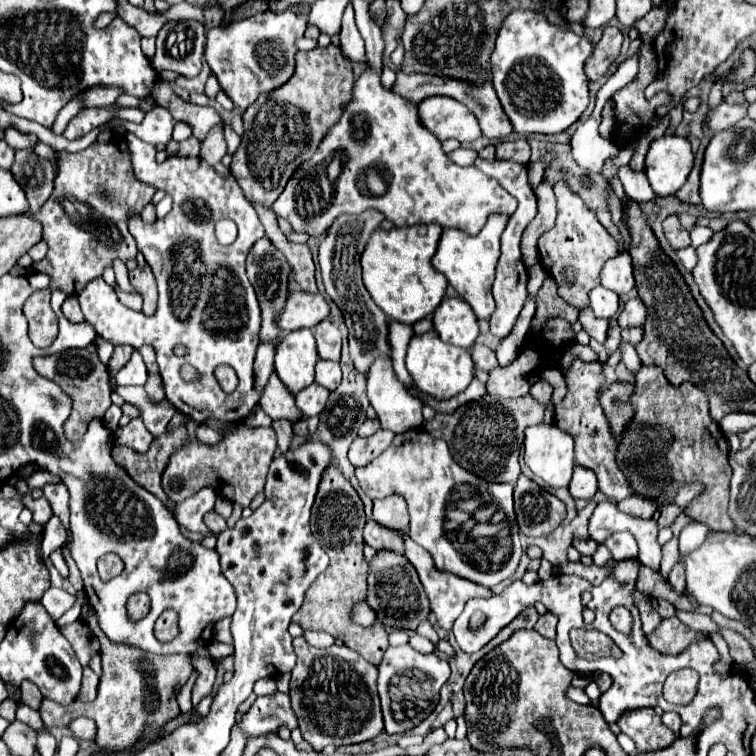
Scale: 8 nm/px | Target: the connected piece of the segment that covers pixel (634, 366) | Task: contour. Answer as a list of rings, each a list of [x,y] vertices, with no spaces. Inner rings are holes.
[[[621,344],[619,346],[622,353],[622,361],[626,365],[629,371],[631,371],[634,376],[637,374],[642,366],[641,360],[636,352],[635,347],[631,344]]]

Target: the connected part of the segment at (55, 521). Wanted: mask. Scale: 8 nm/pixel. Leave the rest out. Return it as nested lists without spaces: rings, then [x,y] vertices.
[[[59,517],[49,519],[49,523],[47,523],[45,529],[43,529],[43,543],[41,543],[41,555],[43,555],[45,561],[49,559],[49,555],[51,555],[55,549],[59,549],[59,547],[63,545],[65,535],[67,535],[67,533],[65,533],[65,527],[61,525]]]

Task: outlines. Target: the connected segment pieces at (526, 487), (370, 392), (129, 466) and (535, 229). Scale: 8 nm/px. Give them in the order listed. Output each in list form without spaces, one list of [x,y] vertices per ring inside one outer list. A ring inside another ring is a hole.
[[[525,475],[515,485],[515,513],[523,535],[541,537],[555,531],[565,519],[565,505]]]
[[[383,355],[375,359],[375,363],[371,363],[367,371],[367,397],[371,401],[371,407],[377,411],[381,429],[389,429],[393,433],[405,433],[421,425],[421,401],[415,399],[397,379],[389,355]]]
[[[181,427],[173,433],[163,433],[157,437],[147,453],[135,453],[129,447],[115,445],[113,457],[119,465],[127,469],[127,473],[149,493],[157,495],[163,503],[167,501],[167,495],[163,495],[161,489],[161,475],[169,463],[169,457],[179,451],[179,447],[187,445],[187,431]]]
[[[543,181],[537,189],[537,217],[529,223],[529,227],[523,231],[523,239],[521,239],[521,251],[523,251],[523,263],[525,267],[531,267],[539,261],[539,253],[537,253],[537,239],[549,231],[555,223],[555,195],[553,189]]]

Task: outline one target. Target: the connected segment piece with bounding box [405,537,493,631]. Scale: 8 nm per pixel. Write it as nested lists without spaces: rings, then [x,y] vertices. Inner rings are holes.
[[[405,537],[405,557],[407,557],[407,559],[413,563],[413,567],[417,569],[419,579],[421,579],[421,583],[423,583],[423,589],[425,589],[425,593],[427,593],[427,599],[429,599],[429,603],[431,603],[431,611],[433,611],[435,617],[437,617],[437,625],[439,625],[441,629],[445,629],[445,631],[451,631],[455,619],[463,613],[463,607],[465,607],[465,603],[467,603],[469,599],[473,599],[473,597],[491,597],[491,595],[493,595],[491,589],[487,589],[487,587],[483,587],[483,585],[471,583],[471,581],[467,581],[467,579],[463,579],[463,577],[457,577],[457,575],[453,575],[453,573],[447,573],[447,571],[439,571],[439,569],[435,567],[435,563],[433,563],[431,555],[429,555],[423,547],[419,547],[415,541],[411,541],[409,537]]]

